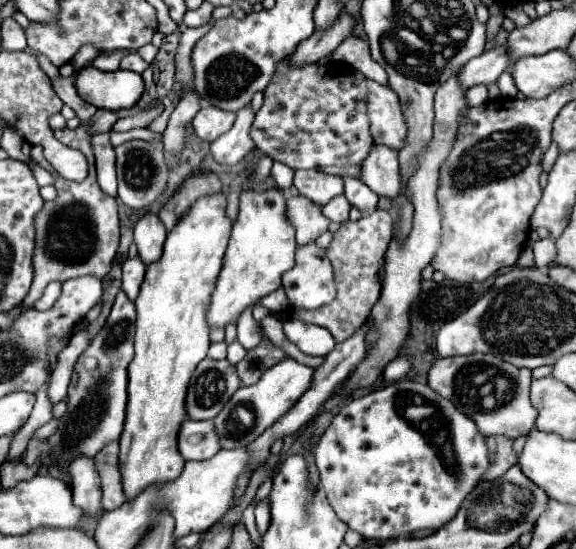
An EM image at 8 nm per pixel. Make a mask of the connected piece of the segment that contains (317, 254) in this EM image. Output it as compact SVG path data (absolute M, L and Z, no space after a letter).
M306 243L304 247L296 249L296 265L282 275L282 287L290 299L292 307L300 309L316 309L320 305L326 305L334 299L334 277L332 277L332 265L326 259L326 251L318 247L316 243Z

